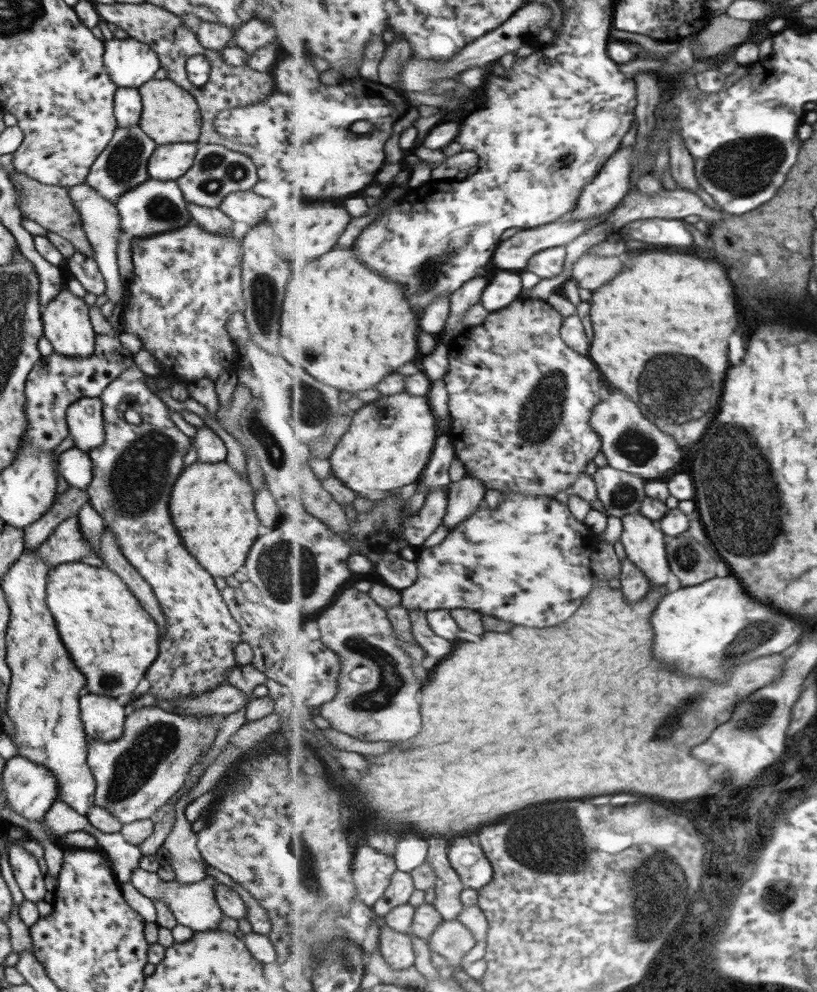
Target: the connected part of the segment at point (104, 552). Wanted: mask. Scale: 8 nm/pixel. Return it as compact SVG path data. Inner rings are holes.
M106 527L102 532L98 556L103 560L105 567L112 573L119 575L119 578L127 584L131 594L135 594L135 598L141 602L143 610L147 610L151 614L151 618L155 620L155 624L159 626L159 632L163 636L168 624L165 615L159 608L159 604L157 604L157 600L155 600L155 596L153 596L153 592L151 592L151 587L135 568L125 560L125 557L119 552L113 533Z

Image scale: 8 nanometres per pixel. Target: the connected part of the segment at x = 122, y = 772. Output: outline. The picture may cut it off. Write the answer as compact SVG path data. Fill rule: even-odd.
M156 705L131 709L131 714L124 719L121 738L113 742L87 739L86 763L95 782L94 804L116 816L120 826L134 820L151 818L161 805L183 787L189 769L197 763L199 753L213 745L225 717L216 715L213 722L207 722L192 716L169 714Z

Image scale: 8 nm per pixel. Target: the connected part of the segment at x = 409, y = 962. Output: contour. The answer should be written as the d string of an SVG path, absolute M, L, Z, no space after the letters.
M384 917L378 921L381 926L380 952L390 967L397 970L405 970L415 964L415 952L413 952L413 940L409 933L397 932L386 922Z

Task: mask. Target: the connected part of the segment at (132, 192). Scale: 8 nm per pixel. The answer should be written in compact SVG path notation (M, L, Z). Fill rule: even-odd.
M145 179L137 186L127 189L114 202L120 216L120 230L130 238L149 238L153 234L182 227L191 218L177 183L172 180Z

